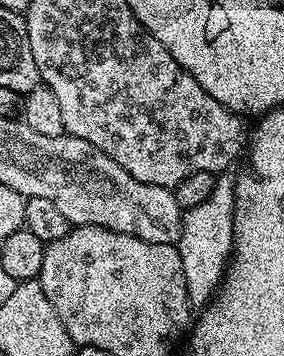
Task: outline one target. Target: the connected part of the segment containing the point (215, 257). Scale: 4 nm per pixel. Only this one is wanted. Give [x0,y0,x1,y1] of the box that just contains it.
[176,175,234,306]

